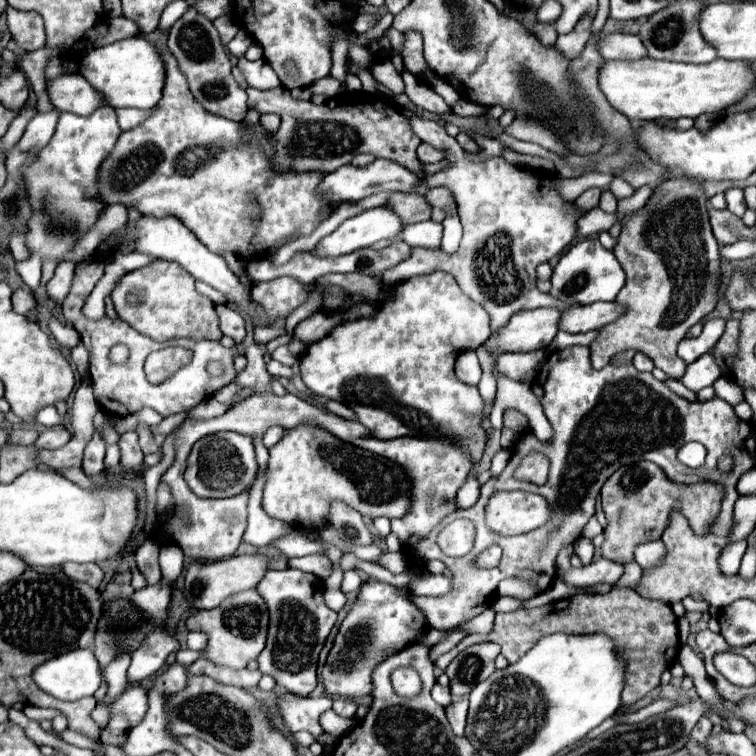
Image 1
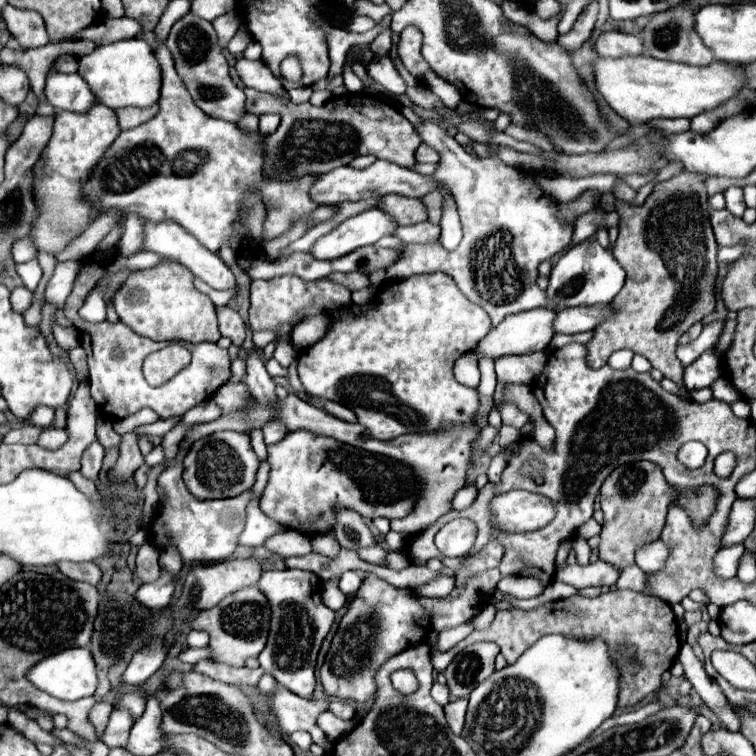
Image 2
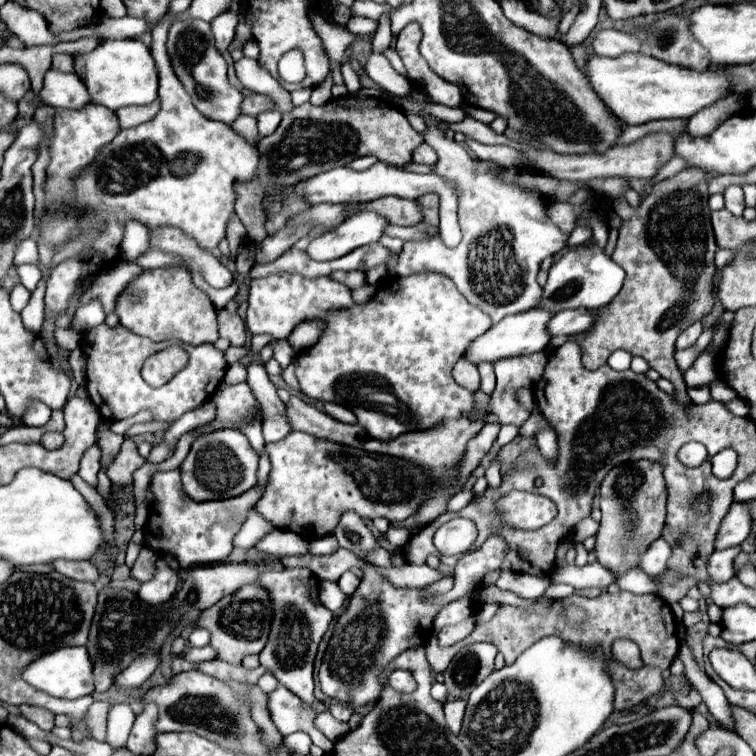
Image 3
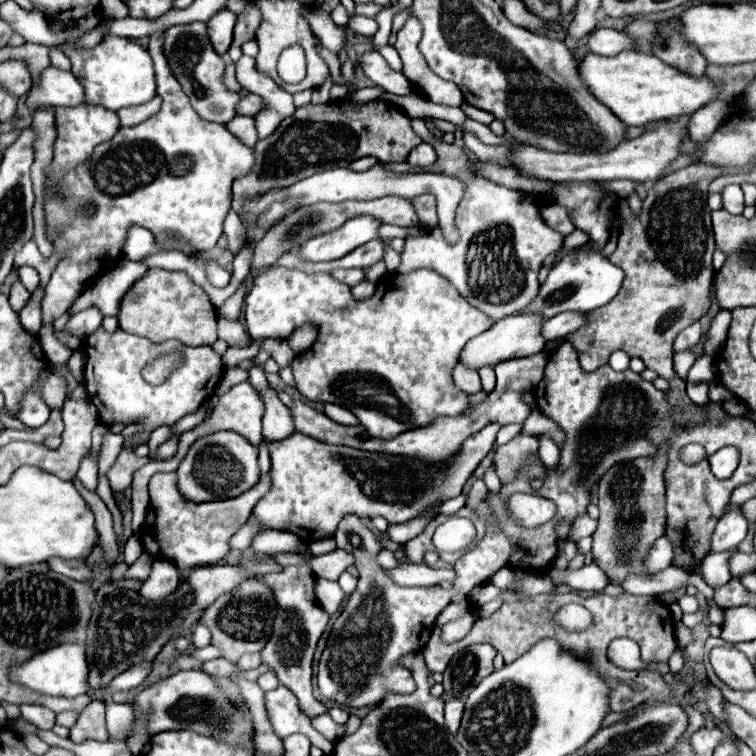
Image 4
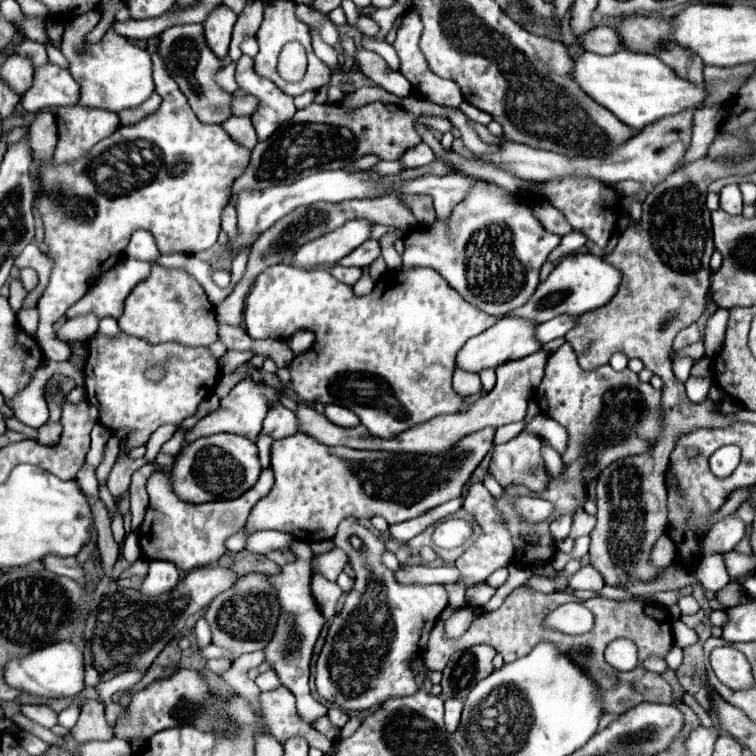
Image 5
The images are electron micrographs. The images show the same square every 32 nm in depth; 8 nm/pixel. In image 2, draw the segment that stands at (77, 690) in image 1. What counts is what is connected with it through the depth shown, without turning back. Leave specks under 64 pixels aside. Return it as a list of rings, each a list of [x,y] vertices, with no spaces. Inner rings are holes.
[[[66,648],[64,652],[56,652],[40,660],[28,670],[28,680],[42,692],[56,696],[60,700],[78,700],[84,696],[92,696],[96,690],[96,664],[88,648]]]

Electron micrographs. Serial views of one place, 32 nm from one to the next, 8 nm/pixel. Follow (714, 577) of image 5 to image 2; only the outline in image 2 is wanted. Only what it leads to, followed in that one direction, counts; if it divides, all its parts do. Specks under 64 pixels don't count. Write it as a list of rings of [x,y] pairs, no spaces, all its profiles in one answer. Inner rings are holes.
[[[734,544],[730,548],[720,548],[714,556],[714,572],[720,578],[732,578],[738,570],[738,560],[744,554],[744,544]]]

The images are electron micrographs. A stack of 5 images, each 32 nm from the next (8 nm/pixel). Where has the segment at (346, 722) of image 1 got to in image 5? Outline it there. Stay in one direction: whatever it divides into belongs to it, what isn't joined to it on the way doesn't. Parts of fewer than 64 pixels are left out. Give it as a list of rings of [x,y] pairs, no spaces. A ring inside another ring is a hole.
[[[324,716],[320,718],[320,720],[317,720],[313,727],[316,728],[319,732],[324,734],[328,739],[331,741],[335,741],[336,738],[340,736],[341,729],[336,728],[329,720],[328,716]]]

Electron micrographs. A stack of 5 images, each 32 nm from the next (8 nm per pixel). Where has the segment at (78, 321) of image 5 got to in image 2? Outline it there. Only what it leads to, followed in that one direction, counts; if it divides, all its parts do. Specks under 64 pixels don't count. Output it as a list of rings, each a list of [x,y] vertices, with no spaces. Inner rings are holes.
[[[94,290],[86,298],[84,306],[80,308],[80,318],[82,320],[88,320],[92,324],[98,324],[100,320],[106,320],[106,304],[102,300],[102,292],[100,290]]]

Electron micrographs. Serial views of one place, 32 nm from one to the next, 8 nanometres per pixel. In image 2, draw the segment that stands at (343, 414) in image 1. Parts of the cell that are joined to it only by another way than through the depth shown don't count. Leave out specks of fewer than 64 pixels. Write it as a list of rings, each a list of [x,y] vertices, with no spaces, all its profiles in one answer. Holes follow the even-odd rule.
[[[326,402],[324,408],[326,408],[328,414],[332,414],[332,416],[344,420],[344,422],[356,422],[356,414],[350,408],[346,408],[346,406],[338,404],[338,402]]]

